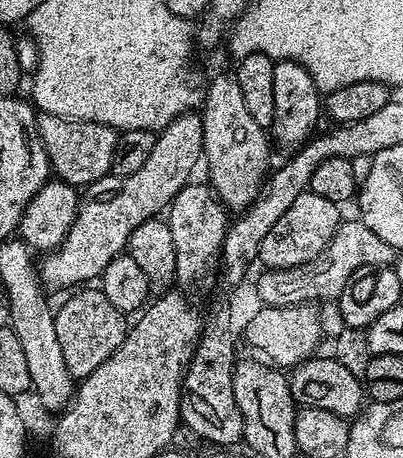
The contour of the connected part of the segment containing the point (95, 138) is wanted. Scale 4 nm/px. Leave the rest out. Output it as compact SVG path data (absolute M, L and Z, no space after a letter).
M39 112L35 117L35 125L47 151L47 160L51 163L52 173L58 179L72 186L86 186L110 173L113 146L117 146L116 129L97 122L70 120L48 112Z

